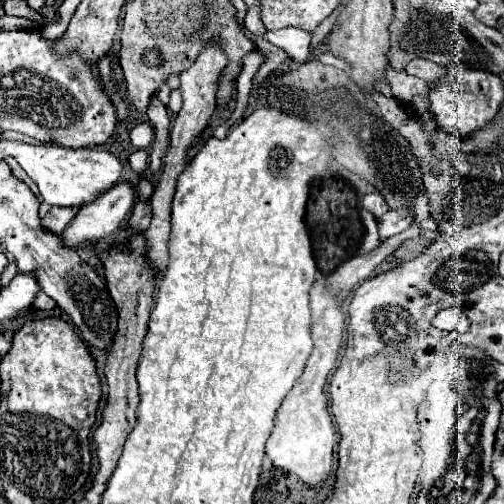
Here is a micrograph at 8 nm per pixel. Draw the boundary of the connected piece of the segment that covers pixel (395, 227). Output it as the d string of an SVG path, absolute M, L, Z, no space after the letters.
M401 207L401 209L395 209L395 211L387 211L379 221L377 221L377 229L379 229L379 239L387 239L389 235L395 235L403 229L407 229L411 225L413 217L411 217L411 211Z

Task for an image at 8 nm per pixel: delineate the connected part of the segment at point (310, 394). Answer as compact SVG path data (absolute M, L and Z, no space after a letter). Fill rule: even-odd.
M319 275L315 285L311 287L311 339L313 339L313 353L305 363L301 377L295 381L293 389L281 401L281 407L275 415L275 425L271 437L265 447L265 455L271 459L275 467L289 475L297 475L299 481L311 489L321 491L325 481L333 471L333 447L337 443L333 417L327 411L327 399L323 395L323 385L327 381L329 371L335 365L339 353L339 341L343 335L343 311L341 299L333 297L329 291L323 289L325 275Z

